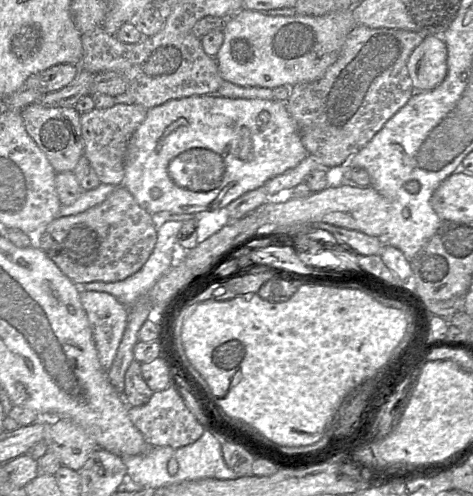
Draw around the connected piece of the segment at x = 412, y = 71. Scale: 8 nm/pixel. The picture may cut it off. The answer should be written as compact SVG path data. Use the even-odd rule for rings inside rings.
M427 36L413 50L407 70L415 91L430 91L447 75L447 46L441 36Z

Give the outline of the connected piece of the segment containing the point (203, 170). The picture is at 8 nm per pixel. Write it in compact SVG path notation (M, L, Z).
M216 94L169 100L147 109L144 121L129 140L122 185L151 214L195 215L219 210L271 178L295 168L308 156L285 102L275 99L226 98Z

